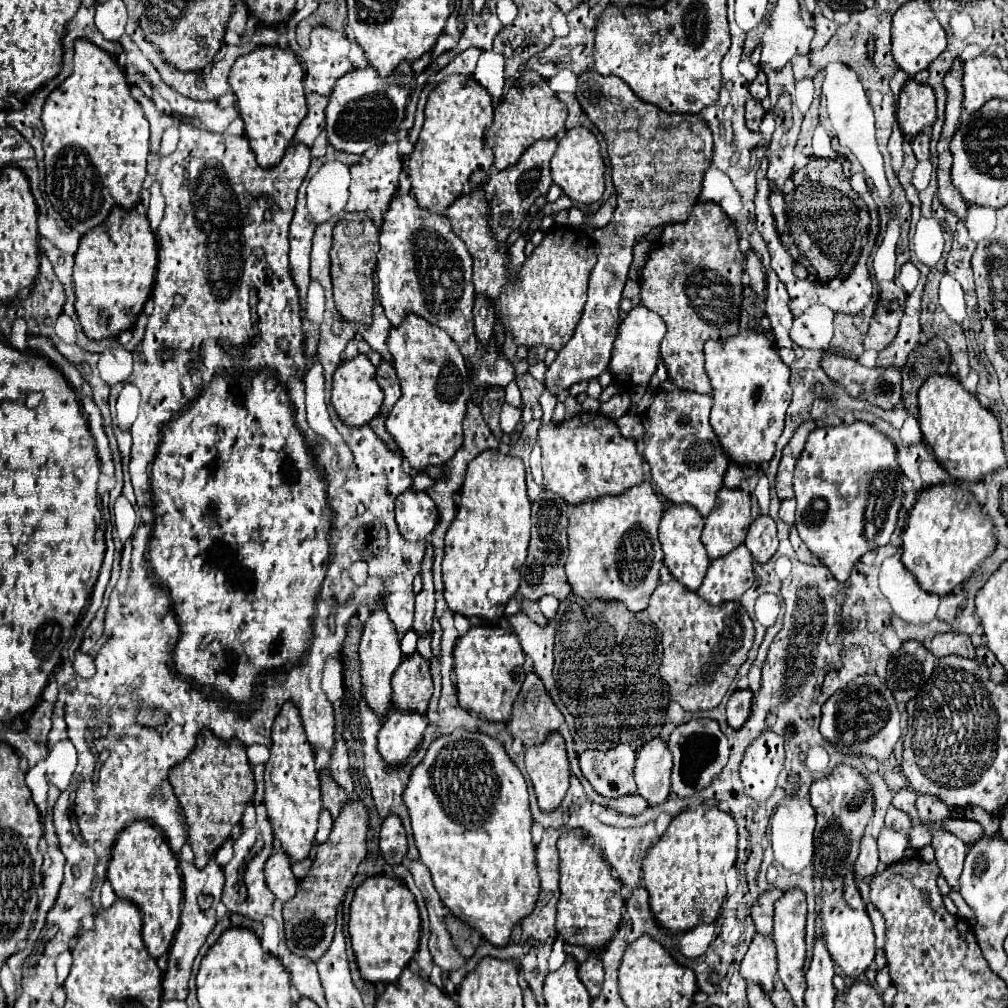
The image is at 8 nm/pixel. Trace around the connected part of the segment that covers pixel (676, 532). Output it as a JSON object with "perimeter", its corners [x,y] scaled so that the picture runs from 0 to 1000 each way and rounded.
{"perimeter":[[[667,502],[659,508],[657,516],[655,516],[655,526],[653,526],[653,534],[659,546],[659,560],[663,562],[665,569],[677,577],[683,585],[692,585],[696,579],[696,573],[700,569],[700,563],[704,560],[704,554],[700,550],[698,540],[694,538],[694,530],[698,524],[698,514],[692,510],[692,506],[688,506],[688,502]]]}

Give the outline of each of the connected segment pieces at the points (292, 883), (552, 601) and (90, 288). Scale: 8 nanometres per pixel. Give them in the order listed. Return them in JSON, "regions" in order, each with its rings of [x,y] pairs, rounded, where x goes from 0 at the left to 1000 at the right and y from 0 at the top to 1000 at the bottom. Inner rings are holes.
{"regions":[[[[272,843],[272,847],[264,855],[262,867],[264,867],[266,881],[270,883],[270,887],[278,895],[286,895],[294,887],[296,873],[290,867],[290,859],[286,855],[286,849],[280,843]]],[[[542,591],[542,593],[536,593],[534,599],[536,599],[538,609],[544,613],[544,617],[548,617],[552,607],[554,607],[554,595],[550,591]]],[[[115,204],[103,222],[95,224],[87,232],[79,236],[79,246],[75,250],[73,260],[73,292],[75,292],[75,312],[81,321],[81,327],[87,331],[89,337],[101,337],[101,335],[115,335],[123,327],[131,327],[137,312],[141,310],[145,298],[151,292],[153,276],[157,266],[157,250],[153,244],[153,230],[149,228],[147,216],[143,212],[137,212],[133,206],[123,208]]]]}

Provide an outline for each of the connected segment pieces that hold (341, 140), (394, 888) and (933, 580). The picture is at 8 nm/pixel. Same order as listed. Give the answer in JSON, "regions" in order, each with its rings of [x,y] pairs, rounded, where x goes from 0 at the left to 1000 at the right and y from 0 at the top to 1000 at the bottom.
{"regions":[[[[407,62],[395,63],[385,77],[379,77],[369,65],[349,69],[339,75],[329,89],[327,103],[323,107],[325,141],[333,149],[345,153],[361,153],[365,147],[385,141],[401,119],[409,77],[411,71],[407,67]]],[[[369,869],[353,881],[351,893],[347,897],[345,915],[349,940],[357,960],[357,968],[363,974],[387,976],[405,958],[417,933],[417,907],[411,889],[403,879],[385,869]]],[[[937,478],[917,484],[911,492],[895,532],[895,558],[909,571],[915,585],[938,591],[946,581],[958,577],[986,544],[986,520],[970,496],[964,498],[964,488],[946,478]]]]}

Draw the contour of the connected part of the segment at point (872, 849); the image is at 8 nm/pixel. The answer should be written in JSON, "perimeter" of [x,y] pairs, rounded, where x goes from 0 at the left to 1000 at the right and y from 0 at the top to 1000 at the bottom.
{"perimeter":[[[863,827],[855,829],[853,835],[853,847],[847,855],[847,863],[853,871],[863,873],[869,867],[869,859],[871,859],[871,841],[869,841],[869,833]]]}

